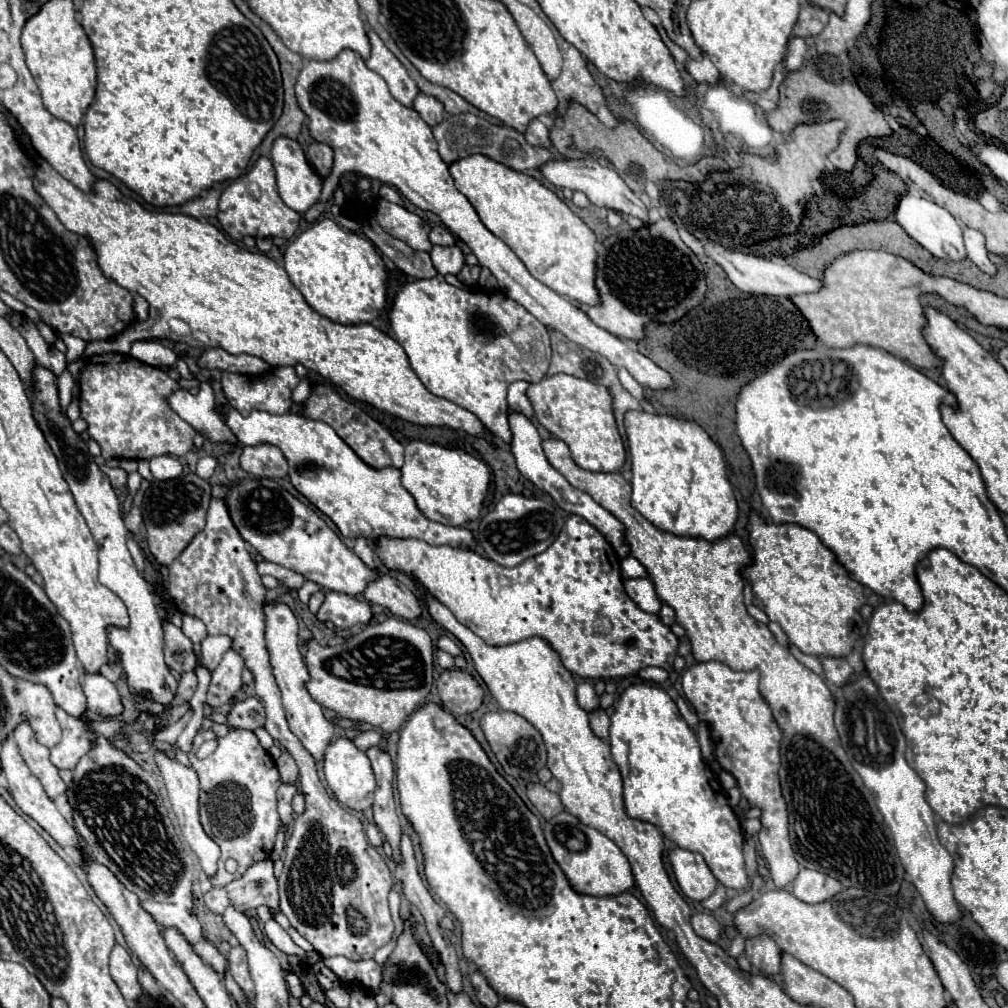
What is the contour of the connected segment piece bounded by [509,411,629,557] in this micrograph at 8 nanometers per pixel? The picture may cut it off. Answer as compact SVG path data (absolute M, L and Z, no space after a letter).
M509 411L509 425L511 425L511 433L513 433L511 453L515 455L515 463L517 463L517 469L521 471L521 475L525 479L529 479L537 489L543 489L545 493L549 493L563 511L575 513L575 515L581 515L583 519L587 519L595 529L599 529L607 537L607 541L615 547L619 557L627 557L629 555L629 547L627 547L627 543L623 539L623 525L621 525L621 521L617 521L609 511L605 511L597 501L593 501L591 495L587 495L585 491L579 491L571 483L567 483L567 479L559 471L555 471L551 467L551 463L547 461L547 457L545 457L545 453L541 449L541 437L537 433L537 427L531 423L531 419L525 417L523 413Z

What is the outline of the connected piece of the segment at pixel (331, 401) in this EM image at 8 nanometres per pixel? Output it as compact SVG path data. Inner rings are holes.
M319 385L311 397L305 401L305 417L325 421L335 429L335 433L371 467L381 469L381 467L401 467L403 465L403 445L375 419L371 419L361 407L353 405L351 401L343 399L339 393L331 391L327 385Z

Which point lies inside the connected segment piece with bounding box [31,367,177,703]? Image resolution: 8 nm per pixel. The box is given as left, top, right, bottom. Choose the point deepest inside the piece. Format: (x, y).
(140, 643)

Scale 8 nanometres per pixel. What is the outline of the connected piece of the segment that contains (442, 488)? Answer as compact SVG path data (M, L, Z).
M411 441L405 447L405 465L401 467L403 487L415 497L417 507L431 521L461 527L479 517L489 489L489 467L461 449L445 449L437 443Z

